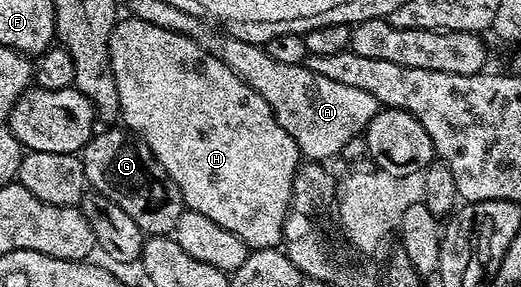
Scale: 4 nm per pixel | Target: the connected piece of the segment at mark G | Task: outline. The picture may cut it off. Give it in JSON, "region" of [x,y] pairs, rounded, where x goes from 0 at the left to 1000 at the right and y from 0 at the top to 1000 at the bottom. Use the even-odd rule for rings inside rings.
{"region":[[[242,449],[226,453],[192,453],[177,467],[175,488],[157,519],[155,551],[173,662],[190,666],[182,672],[232,714],[232,728],[263,770],[276,822],[328,819],[340,784],[340,756],[347,756],[355,732],[340,645],[273,484]]]}

